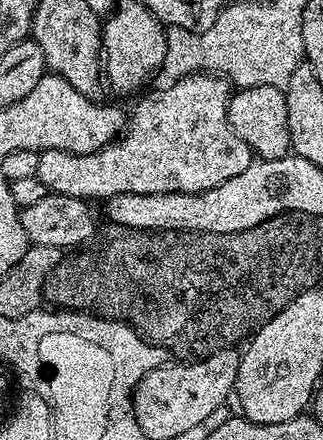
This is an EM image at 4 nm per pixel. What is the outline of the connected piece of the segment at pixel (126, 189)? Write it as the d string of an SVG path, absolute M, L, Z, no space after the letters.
M202 73L165 86L169 87L140 96L142 99L134 105L123 134L103 149L86 155L67 153L63 149L40 152L36 182L41 182L46 192L86 201L104 201L115 197L115 193L199 193L223 185L223 181L235 177L235 173L243 173L243 169L255 161L249 146L229 124L231 83L228 78L217 73Z

